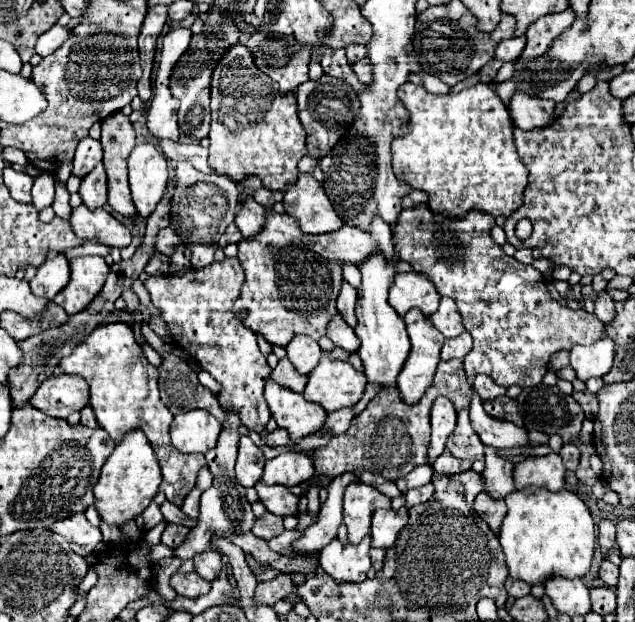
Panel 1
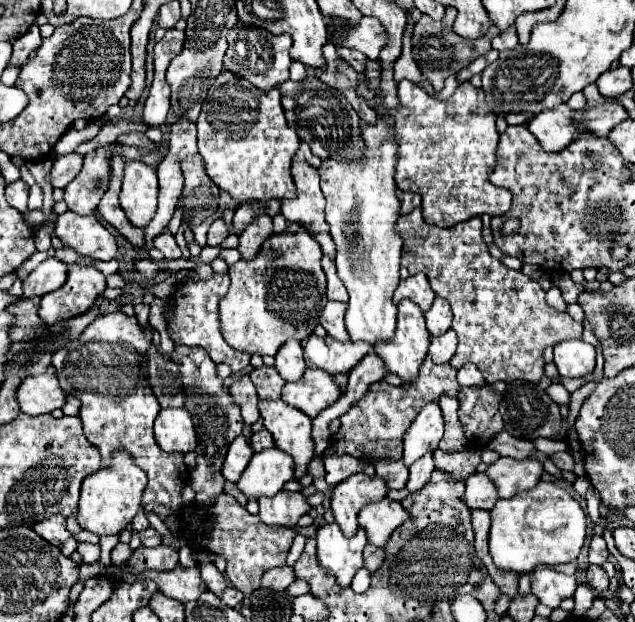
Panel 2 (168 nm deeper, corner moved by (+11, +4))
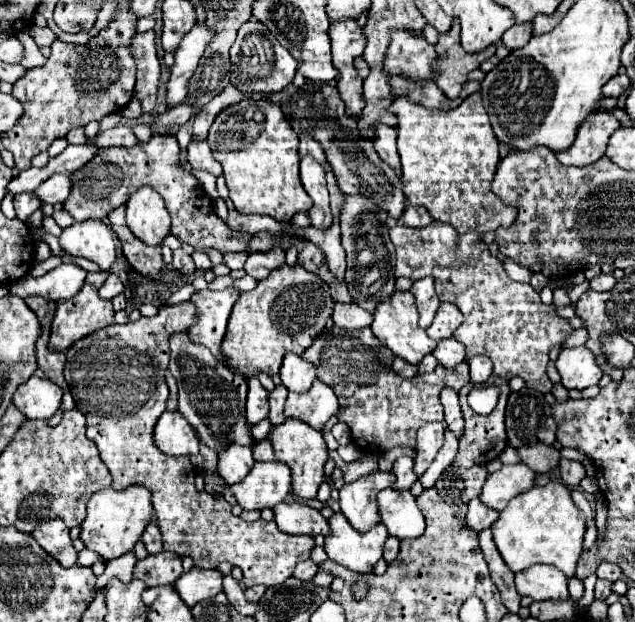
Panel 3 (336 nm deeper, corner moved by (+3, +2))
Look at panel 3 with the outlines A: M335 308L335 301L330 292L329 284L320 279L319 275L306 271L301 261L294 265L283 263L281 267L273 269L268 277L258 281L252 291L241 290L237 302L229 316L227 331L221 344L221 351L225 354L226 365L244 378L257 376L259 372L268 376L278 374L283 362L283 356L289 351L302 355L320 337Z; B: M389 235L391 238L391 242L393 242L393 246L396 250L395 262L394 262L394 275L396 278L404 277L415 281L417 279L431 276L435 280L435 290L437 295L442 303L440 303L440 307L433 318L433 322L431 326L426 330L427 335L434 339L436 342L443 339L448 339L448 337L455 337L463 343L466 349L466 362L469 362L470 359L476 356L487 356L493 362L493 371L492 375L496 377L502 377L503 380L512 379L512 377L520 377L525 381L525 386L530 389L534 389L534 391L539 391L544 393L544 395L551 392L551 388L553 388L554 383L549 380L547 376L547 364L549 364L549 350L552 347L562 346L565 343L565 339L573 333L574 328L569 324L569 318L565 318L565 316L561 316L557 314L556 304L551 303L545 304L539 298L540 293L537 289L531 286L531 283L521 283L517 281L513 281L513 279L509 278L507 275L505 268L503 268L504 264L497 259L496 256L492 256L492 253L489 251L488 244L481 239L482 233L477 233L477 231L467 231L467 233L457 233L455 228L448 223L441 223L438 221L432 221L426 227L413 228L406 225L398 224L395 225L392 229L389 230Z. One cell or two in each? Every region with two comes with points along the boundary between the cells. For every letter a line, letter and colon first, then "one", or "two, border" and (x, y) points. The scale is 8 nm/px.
A: one
B: two, border (442, 302), (452, 302), (462, 314), (462, 321), (454, 330), (452, 336)

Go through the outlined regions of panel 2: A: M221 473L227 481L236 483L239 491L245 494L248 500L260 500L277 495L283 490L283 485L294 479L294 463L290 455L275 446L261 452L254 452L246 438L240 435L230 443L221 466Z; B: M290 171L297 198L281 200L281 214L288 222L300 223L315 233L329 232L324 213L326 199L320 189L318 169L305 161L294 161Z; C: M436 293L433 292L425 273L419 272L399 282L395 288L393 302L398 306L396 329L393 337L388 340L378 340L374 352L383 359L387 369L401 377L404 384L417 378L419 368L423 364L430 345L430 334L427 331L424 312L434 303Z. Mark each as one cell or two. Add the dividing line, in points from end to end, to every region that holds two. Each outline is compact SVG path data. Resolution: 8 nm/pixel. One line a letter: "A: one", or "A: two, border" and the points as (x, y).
A: two, border (254, 452), (246, 467), (236, 482)
B: one
C: two, border (396, 304), (403, 298), (408, 298), (424, 311)

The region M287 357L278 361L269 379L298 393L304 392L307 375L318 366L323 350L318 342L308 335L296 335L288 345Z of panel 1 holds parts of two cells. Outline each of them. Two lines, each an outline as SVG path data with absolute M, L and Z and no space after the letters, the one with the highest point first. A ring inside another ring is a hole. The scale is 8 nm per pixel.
M303 334L296 335L285 348L290 363L303 375L309 375L318 366L323 352L318 342Z
M288 357L281 358L278 361L269 379L273 379L276 383L288 387L288 389L292 389L293 391L297 391L298 393L304 392L308 381L307 375L299 373L296 367L290 363Z

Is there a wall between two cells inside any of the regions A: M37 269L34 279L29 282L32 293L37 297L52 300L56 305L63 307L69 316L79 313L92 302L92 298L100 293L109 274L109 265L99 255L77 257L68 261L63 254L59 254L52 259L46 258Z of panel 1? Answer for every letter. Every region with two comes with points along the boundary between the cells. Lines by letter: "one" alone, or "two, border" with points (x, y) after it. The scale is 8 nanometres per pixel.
A: two, border (69, 261), (69, 278), (65, 285), (50, 299)

